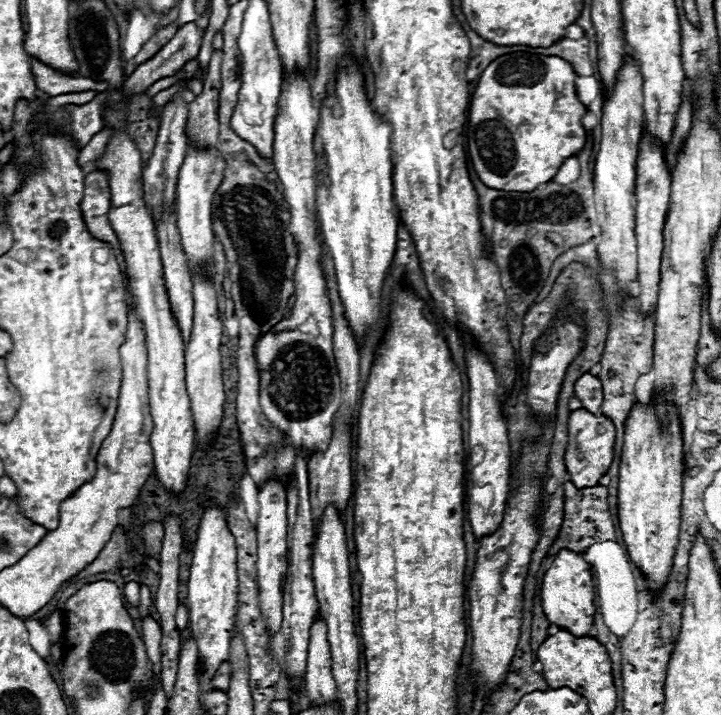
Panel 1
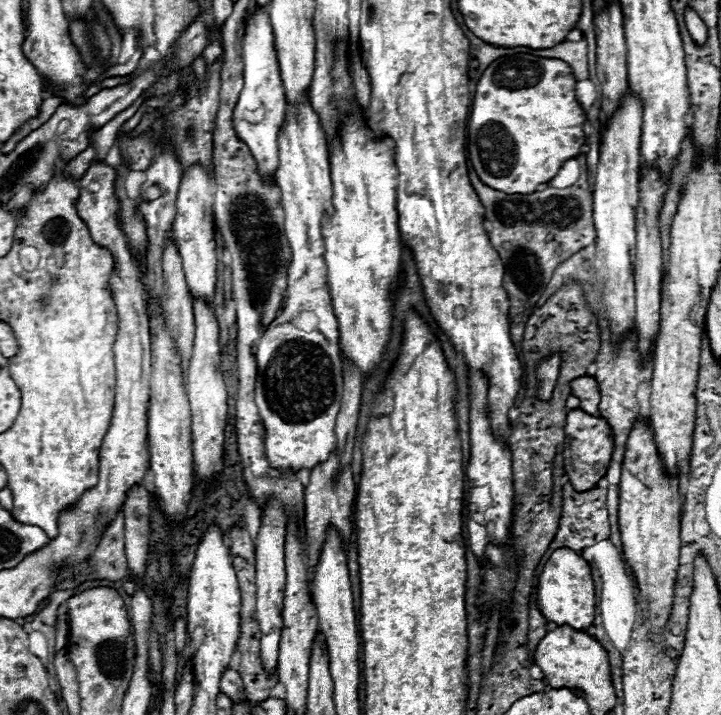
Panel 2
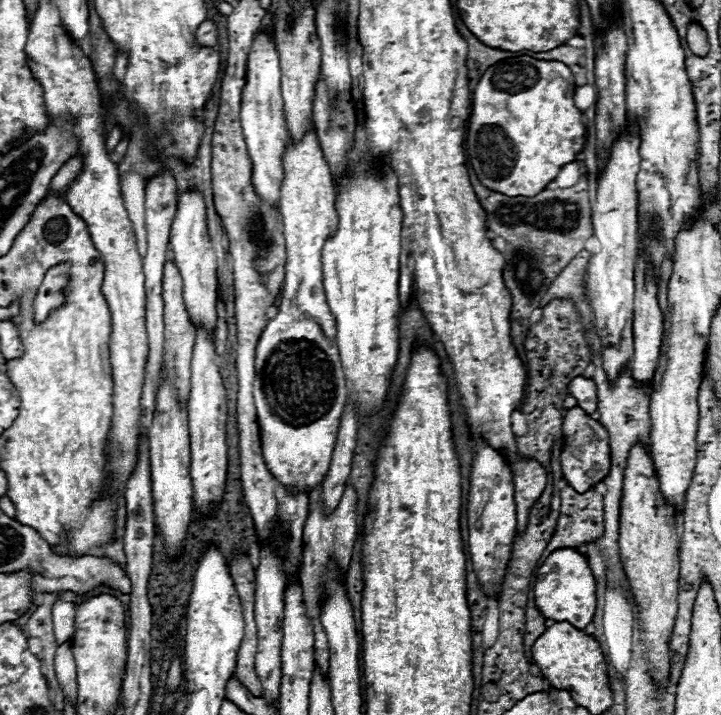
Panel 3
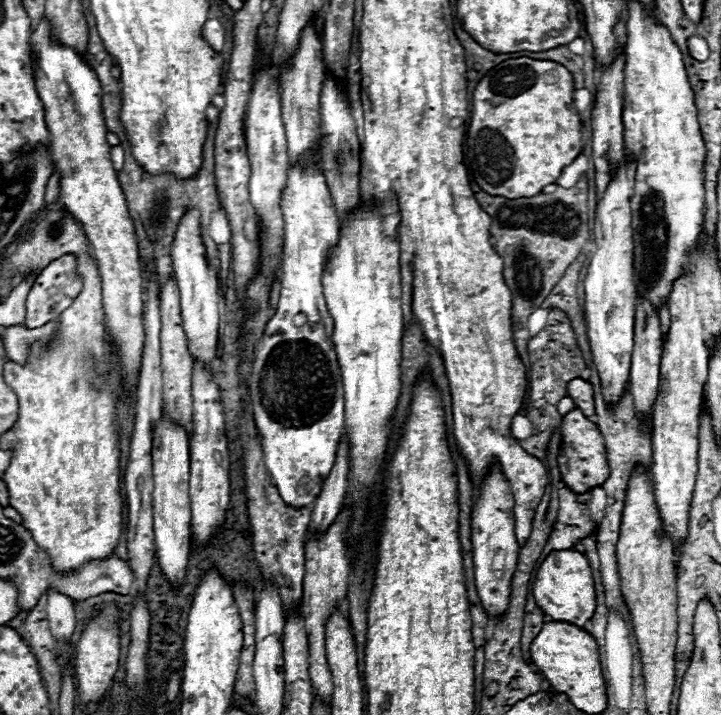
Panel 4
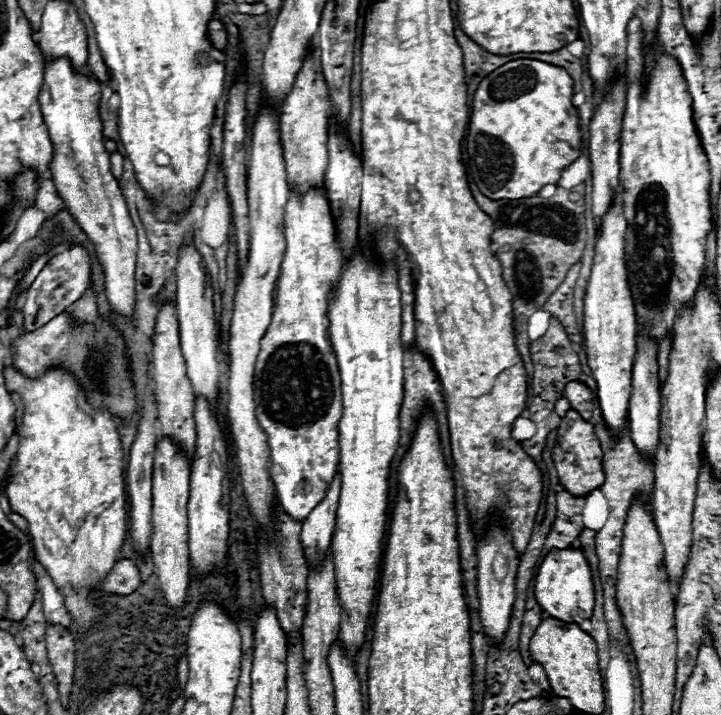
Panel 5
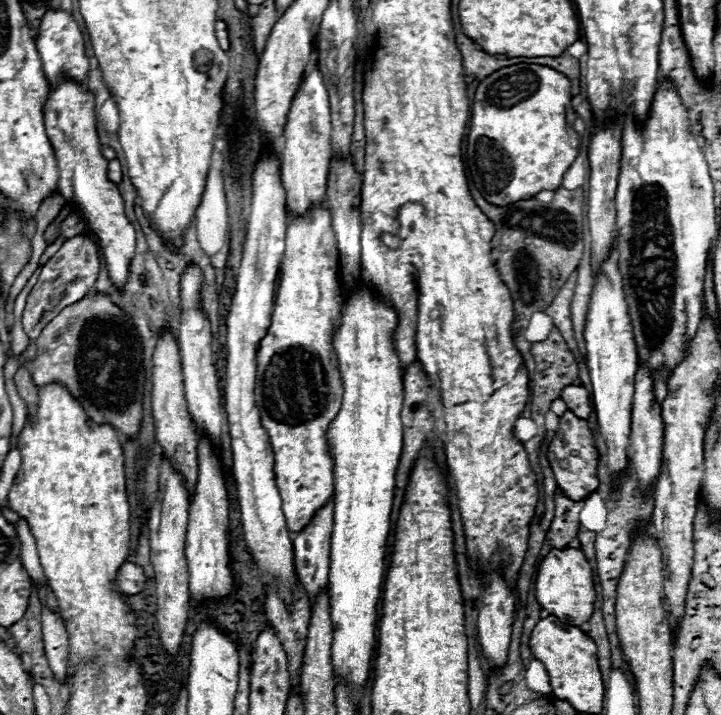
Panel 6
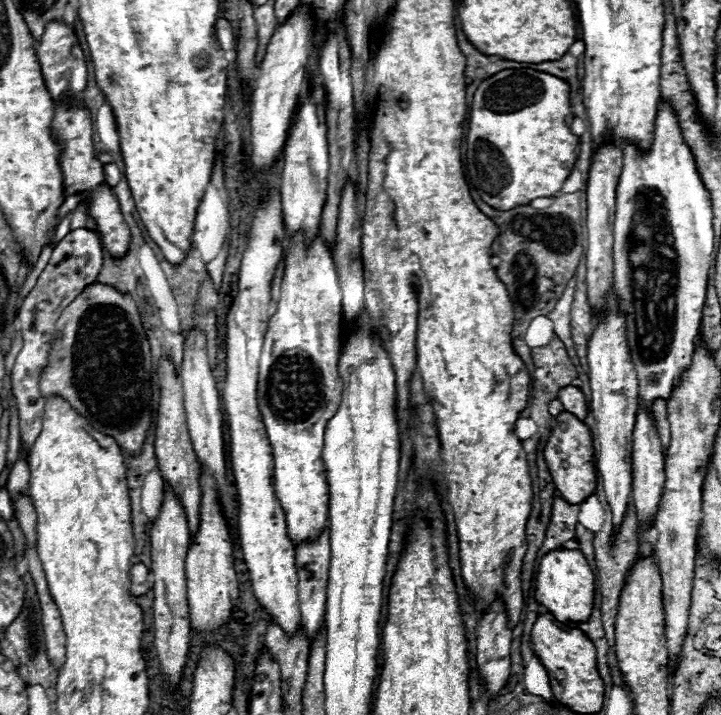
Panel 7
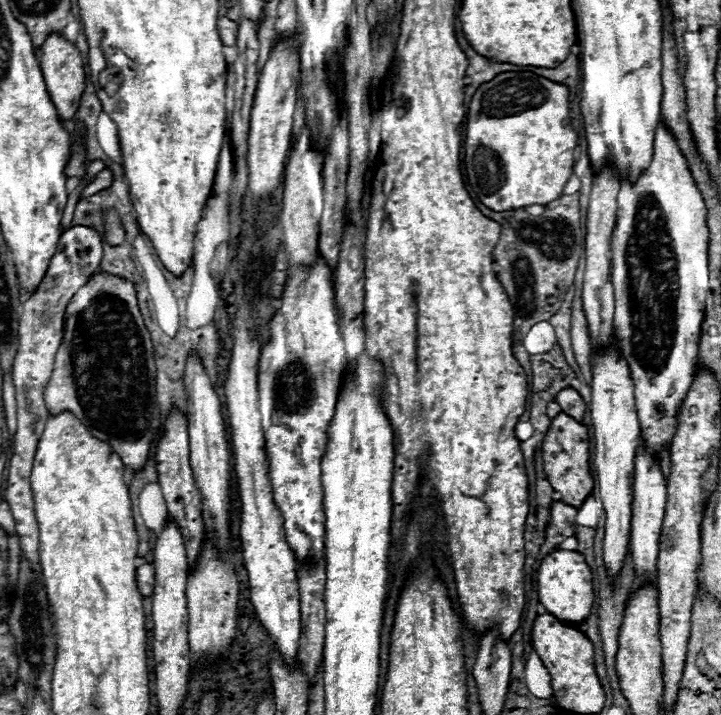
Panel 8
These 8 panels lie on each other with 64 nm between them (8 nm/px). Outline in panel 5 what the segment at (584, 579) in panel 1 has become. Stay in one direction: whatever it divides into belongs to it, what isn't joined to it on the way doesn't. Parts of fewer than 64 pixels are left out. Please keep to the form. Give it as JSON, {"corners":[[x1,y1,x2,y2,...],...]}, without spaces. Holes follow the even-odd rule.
{"corners":[[574,548,550,550,538,566,534,580,534,596,542,610,548,612,552,618,558,618,568,624,582,624,584,620,588,620,594,610,594,584,584,554]]}

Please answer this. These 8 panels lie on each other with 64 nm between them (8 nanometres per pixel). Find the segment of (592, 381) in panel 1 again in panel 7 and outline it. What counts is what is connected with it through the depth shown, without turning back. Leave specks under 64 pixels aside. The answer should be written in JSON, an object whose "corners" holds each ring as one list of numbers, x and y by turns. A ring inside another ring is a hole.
{"corners":[[566,386,566,390,560,390,558,392,558,400,562,402,564,410,574,414,578,420,584,420,586,414,588,414,588,404,586,404,586,398,584,394,580,392,580,388,576,386]]}

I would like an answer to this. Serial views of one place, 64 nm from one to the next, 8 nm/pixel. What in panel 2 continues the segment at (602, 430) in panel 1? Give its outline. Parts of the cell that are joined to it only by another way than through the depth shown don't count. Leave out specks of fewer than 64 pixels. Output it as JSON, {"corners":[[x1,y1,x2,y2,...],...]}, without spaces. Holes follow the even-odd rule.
{"corners":[[576,408,570,410,566,414,566,444,564,444,564,472,570,478,570,484,574,486,574,490,584,492,590,490,598,484,600,478,604,478,608,466,610,466,610,458,612,458,612,428,606,424,606,420,602,418,594,418,590,414,586,414,584,410]]}

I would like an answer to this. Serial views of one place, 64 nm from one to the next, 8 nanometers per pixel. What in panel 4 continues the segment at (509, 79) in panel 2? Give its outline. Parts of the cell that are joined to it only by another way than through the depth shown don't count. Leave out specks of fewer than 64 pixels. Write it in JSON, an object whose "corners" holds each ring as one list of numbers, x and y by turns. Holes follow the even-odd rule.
{"corners":[[510,58,492,68,476,86,472,96,470,126,466,134,466,164,476,184,488,194,504,198,532,198,546,184,554,184,568,164,582,152,582,124,572,106,574,80,572,74,556,62]]}

